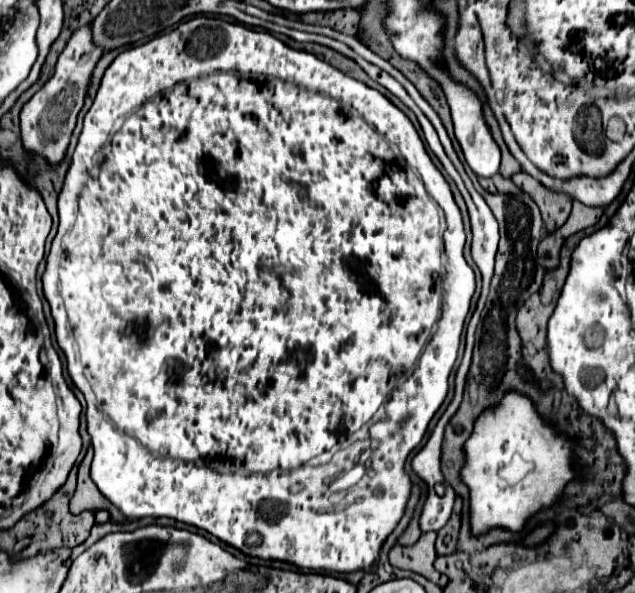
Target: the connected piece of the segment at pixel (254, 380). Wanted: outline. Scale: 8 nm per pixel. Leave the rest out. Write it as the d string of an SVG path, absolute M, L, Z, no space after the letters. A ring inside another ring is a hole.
M196 16L192 20L182 22L178 28L174 28L168 34L156 36L156 38L148 40L146 44L124 50L108 66L102 82L100 82L98 94L94 98L94 104L88 110L88 114L84 116L84 128L82 128L78 146L74 150L72 164L70 164L66 180L64 180L64 188L58 196L57 207L59 226L54 244L50 248L50 254L46 258L46 272L42 276L42 288L44 288L46 300L52 308L52 318L56 322L56 340L58 346L64 350L64 356L66 356L66 362L68 362L66 364L68 374L70 374L74 386L82 390L82 394L88 402L86 424L88 424L88 434L90 434L91 445L94 448L90 478L96 484L96 488L100 490L100 494L104 498L108 498L116 508L120 508L124 512L124 516L128 516L128 518L144 518L144 516L174 518L174 520L180 520L184 524L190 524L190 526L196 526L200 530L214 534L216 538L220 538L222 542L238 548L246 556L292 562L300 568L310 568L310 570L352 572L352 570L370 568L376 562L386 536L394 530L394 526L398 524L398 520L404 514L404 506L406 506L406 500L408 500L410 488L412 488L410 478L404 472L404 462L406 462L408 454L414 450L414 446L418 446L420 440L424 438L428 422L432 420L432 416L436 414L436 410L442 406L442 402L446 398L448 376L450 376L452 366L454 366L456 356L458 356L464 318L468 314L470 298L472 298L474 288L476 288L474 272L462 256L464 242L466 242L466 234L464 234L464 226L462 226L462 214L460 214L460 210L454 202L454 196L450 192L448 182L444 180L442 172L430 160L430 156L428 156L416 128L408 120L408 116L402 110L398 110L388 98L384 98L378 90L372 90L366 84L342 74L340 70L332 68L330 64L318 60L314 54L308 54L308 52L302 52L302 50L292 50L290 46L286 46L284 42L280 42L269 32L254 32L254 30L248 30L248 28L236 24L236 22L228 22L228 20L222 20L222 18ZM116 122L122 122L122 126L116 132L112 132ZM440 214L444 214L444 220L446 220L446 228L444 228L446 242L444 242L444 234L440 230ZM66 312L68 312L70 324L66 322ZM385 404L388 406L388 420L390 420L390 458L388 458L390 462L388 460L386 462L372 462L374 476L362 478L358 484L344 490L346 496L340 498L338 502L330 502L330 498L328 498L330 480L324 484L322 476L314 476L314 472L310 472L310 476L308 476L308 472L304 472L306 476L290 478L290 472L304 466L310 460L313 460L315 464L319 463L320 454L329 454L329 450L331 454L338 451L338 457L342 458L354 442L369 438L369 427L379 419L387 418ZM312 488L326 488L326 496L324 494L318 496L318 504L312 500Z

